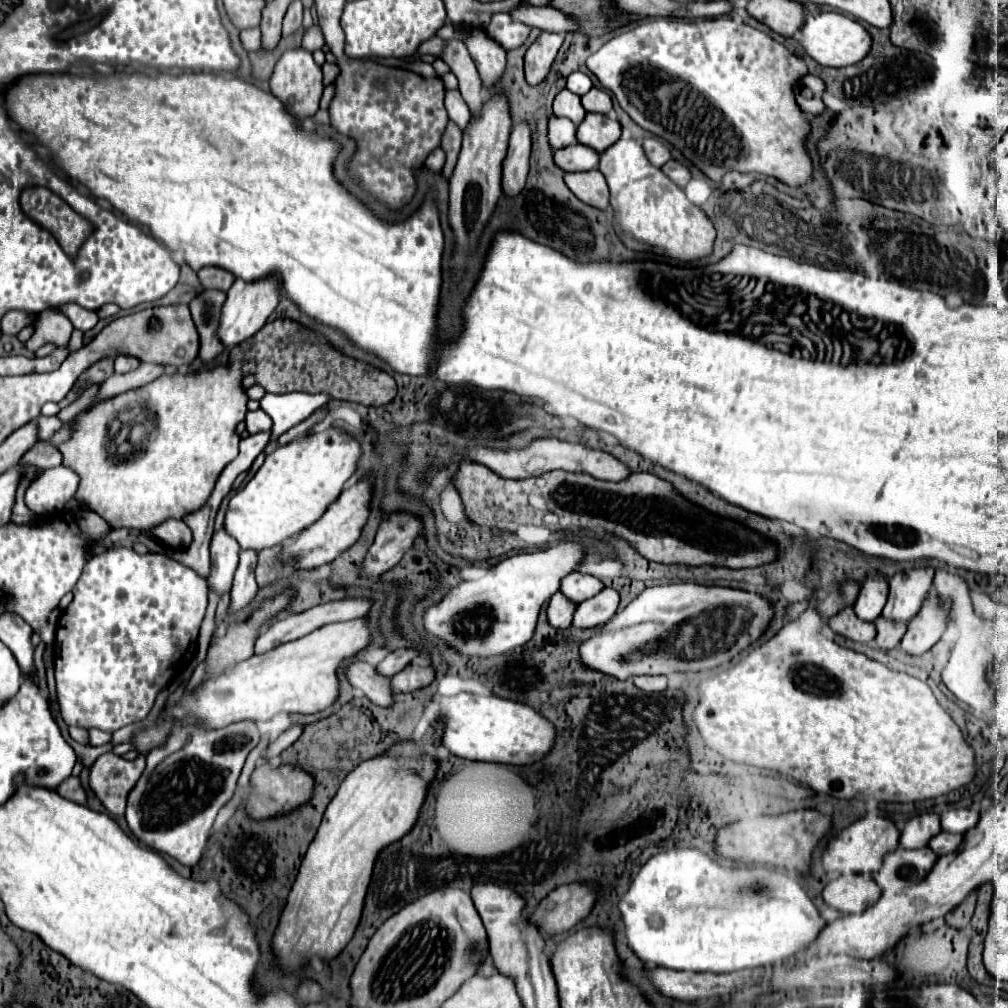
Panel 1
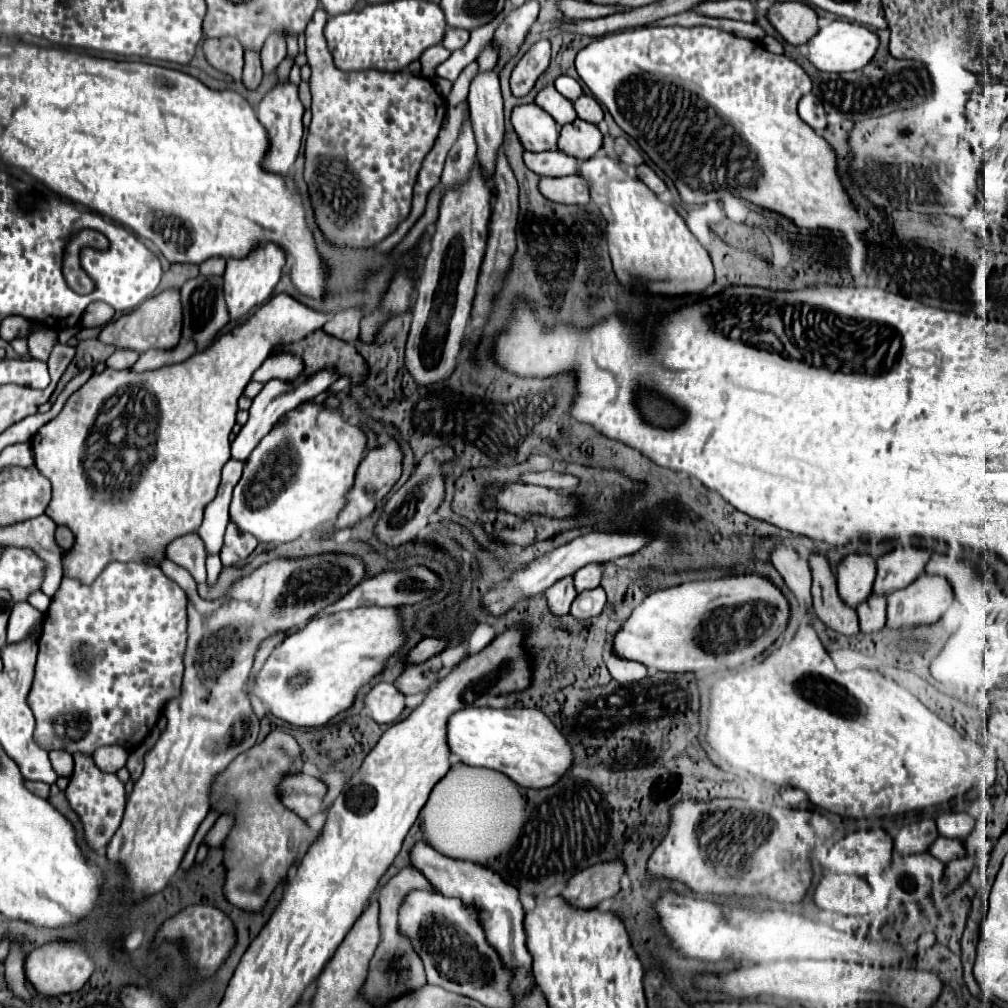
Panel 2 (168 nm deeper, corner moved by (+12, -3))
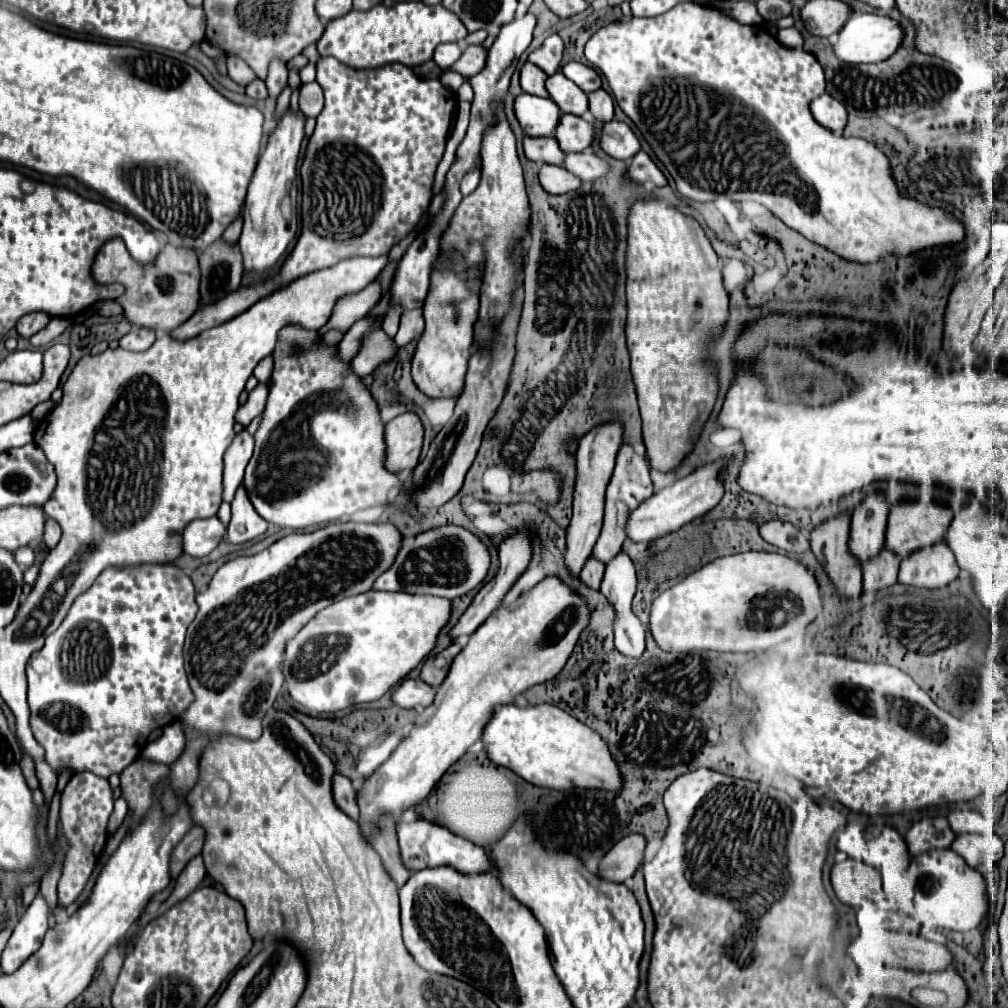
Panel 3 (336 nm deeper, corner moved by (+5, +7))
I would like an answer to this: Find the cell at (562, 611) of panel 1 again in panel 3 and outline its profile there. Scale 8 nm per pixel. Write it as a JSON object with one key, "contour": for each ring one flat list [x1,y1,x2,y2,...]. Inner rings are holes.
{"contour":[[618,421,596,425,590,433,586,433,580,439,580,447,576,453,576,485,574,485,574,501,572,501,572,521,566,529,568,533,568,551,566,551,566,565,574,575,580,575,582,565,592,553,592,547,600,535,602,529,602,517,604,517,604,491,612,477,614,459,622,445,622,425]]}

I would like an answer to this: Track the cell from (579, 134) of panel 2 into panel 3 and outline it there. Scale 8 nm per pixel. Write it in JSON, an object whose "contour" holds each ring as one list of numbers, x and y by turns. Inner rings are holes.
{"contour":[[564,113,558,121,558,129,556,129,554,137,556,137,558,145,562,145,564,153,584,151,592,143,594,127,578,115,570,115,570,113,566,115]]}

